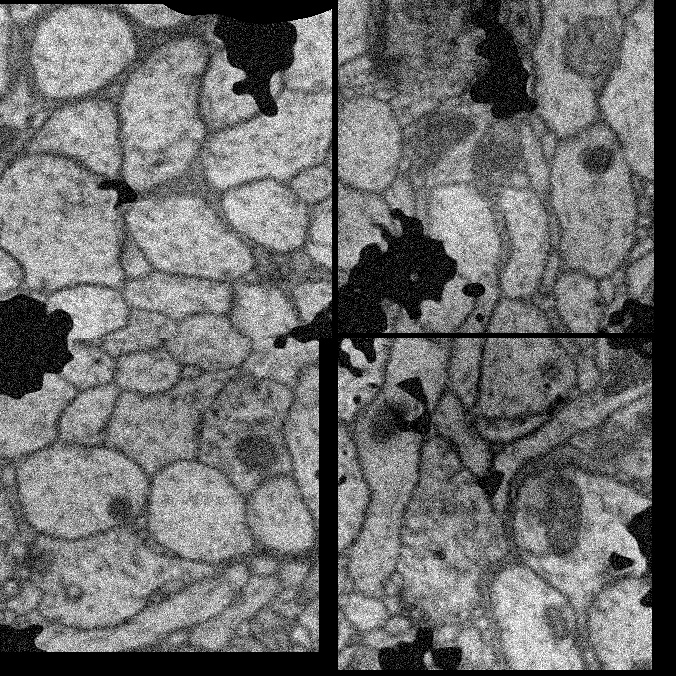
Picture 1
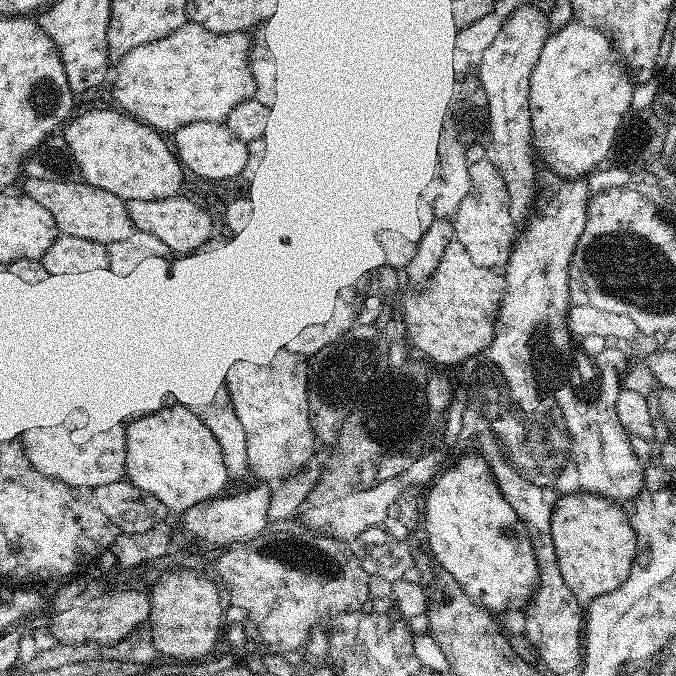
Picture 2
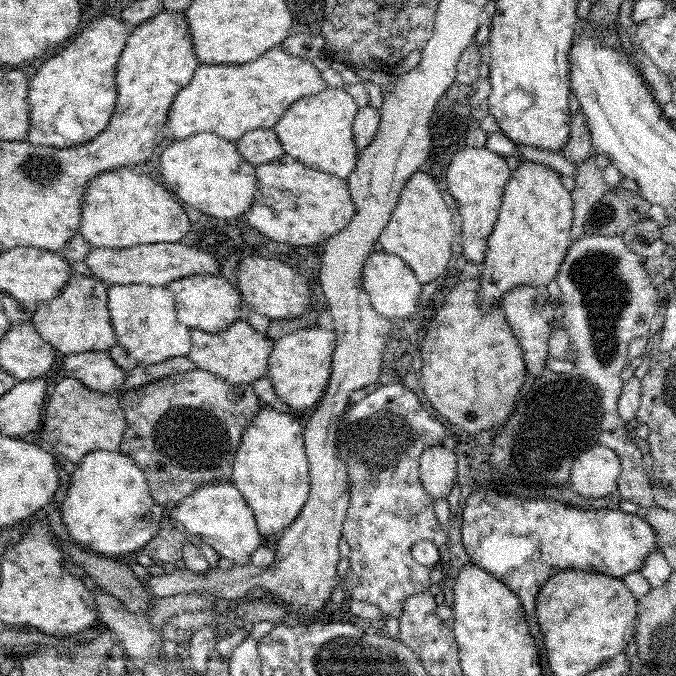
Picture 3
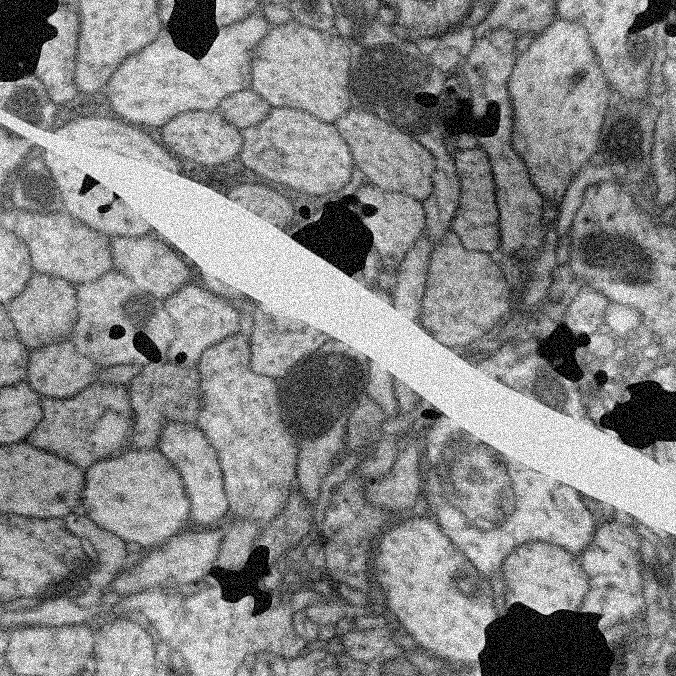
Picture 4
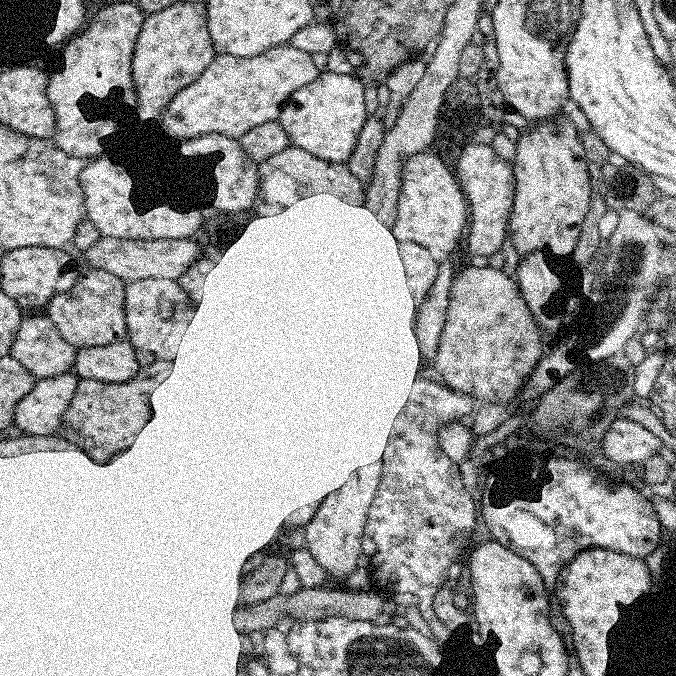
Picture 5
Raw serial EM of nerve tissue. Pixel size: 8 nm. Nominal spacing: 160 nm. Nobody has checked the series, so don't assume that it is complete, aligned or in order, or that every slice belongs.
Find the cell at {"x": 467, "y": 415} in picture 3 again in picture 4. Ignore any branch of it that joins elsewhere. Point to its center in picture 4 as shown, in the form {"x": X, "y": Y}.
{"x": 467, "y": 293}

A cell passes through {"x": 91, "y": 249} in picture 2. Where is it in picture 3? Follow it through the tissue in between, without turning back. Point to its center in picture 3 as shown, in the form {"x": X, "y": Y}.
{"x": 79, "y": 321}

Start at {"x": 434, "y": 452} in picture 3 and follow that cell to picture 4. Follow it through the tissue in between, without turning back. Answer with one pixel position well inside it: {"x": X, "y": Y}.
{"x": 410, "y": 289}

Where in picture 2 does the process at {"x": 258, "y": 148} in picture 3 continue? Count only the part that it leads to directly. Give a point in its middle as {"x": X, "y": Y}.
{"x": 251, "y": 120}

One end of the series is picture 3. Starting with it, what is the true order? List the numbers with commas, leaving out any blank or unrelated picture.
3, 5, 1, 4, 2

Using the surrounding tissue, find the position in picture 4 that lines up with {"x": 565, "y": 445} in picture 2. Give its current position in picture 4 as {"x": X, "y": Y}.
{"x": 503, "y": 488}

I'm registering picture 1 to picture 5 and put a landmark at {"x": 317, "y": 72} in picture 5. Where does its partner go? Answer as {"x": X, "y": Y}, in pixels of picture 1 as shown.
{"x": 358, "y": 108}

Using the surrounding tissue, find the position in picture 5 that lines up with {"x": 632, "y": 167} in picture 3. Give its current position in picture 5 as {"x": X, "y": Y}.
{"x": 645, "y": 152}

